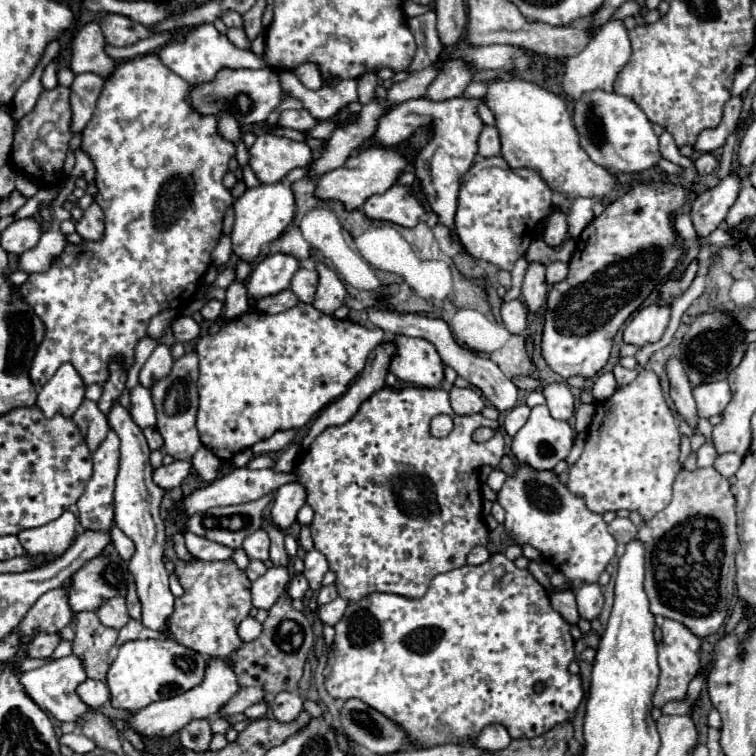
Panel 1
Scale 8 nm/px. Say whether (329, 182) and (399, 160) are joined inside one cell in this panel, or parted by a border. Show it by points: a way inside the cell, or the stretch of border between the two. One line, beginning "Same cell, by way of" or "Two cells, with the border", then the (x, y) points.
Same cell, by way of (362, 175)

